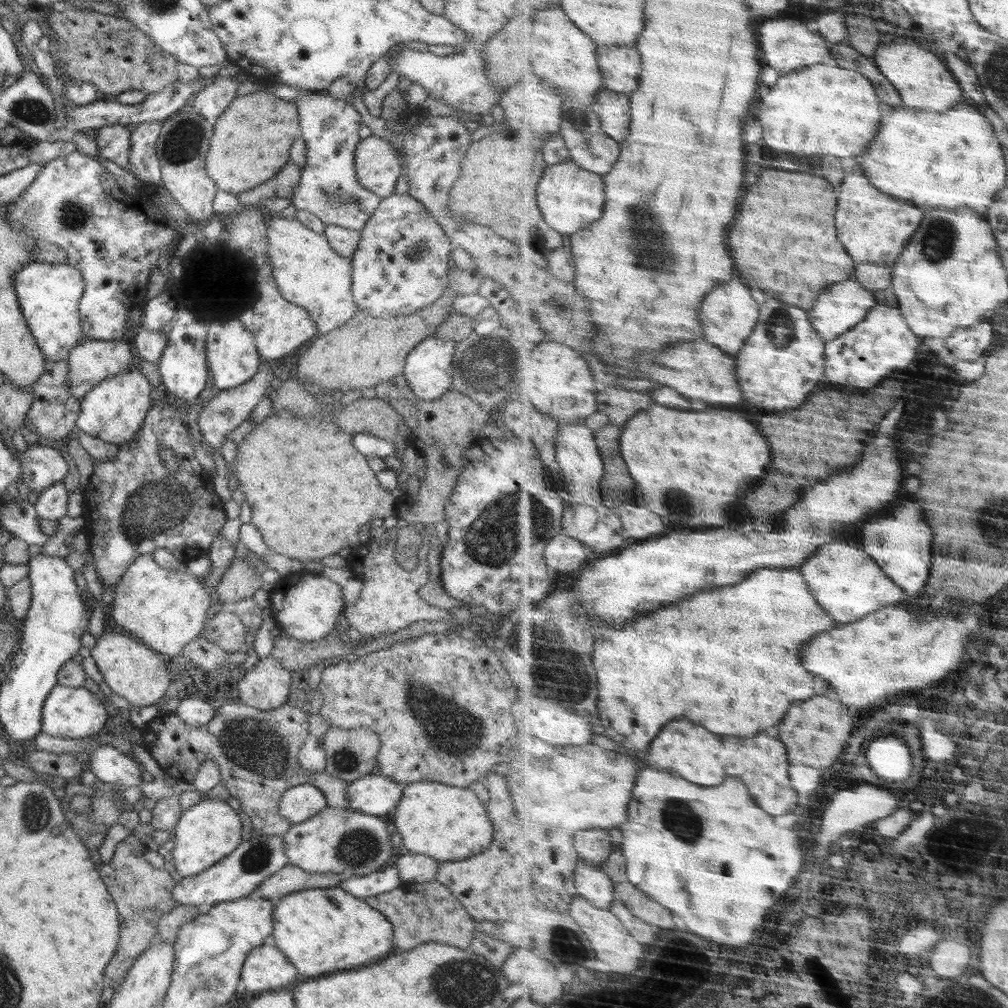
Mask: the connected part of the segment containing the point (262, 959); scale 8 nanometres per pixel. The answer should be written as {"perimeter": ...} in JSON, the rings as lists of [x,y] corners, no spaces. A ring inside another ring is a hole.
{"perimeter":[[[271,941],[253,948],[241,970],[241,984],[252,992],[270,992],[296,982],[296,968]]]}

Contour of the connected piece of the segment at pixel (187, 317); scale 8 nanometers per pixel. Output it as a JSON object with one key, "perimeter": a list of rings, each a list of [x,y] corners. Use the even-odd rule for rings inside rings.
{"perimeter":[[[180,310],[173,320],[172,330],[167,335],[166,348],[157,362],[157,375],[160,375],[169,396],[181,403],[194,401],[204,390],[208,380],[209,366],[206,360],[207,325],[190,311]]]}

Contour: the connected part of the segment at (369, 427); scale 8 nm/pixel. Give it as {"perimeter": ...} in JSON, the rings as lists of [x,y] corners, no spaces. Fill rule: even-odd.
{"perimeter":[[[361,397],[335,414],[334,422],[344,432],[369,433],[389,440],[395,446],[395,456],[402,458],[404,449],[413,442],[401,414],[387,402]]]}

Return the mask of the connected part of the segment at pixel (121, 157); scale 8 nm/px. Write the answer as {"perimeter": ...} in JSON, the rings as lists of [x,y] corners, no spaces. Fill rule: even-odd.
{"perimeter":[[[121,125],[101,127],[96,136],[97,156],[112,161],[132,174],[132,167],[128,161],[130,146],[132,146],[130,136],[132,136],[131,132]]]}

